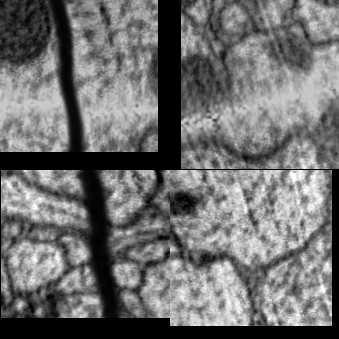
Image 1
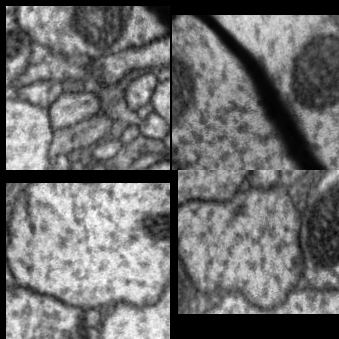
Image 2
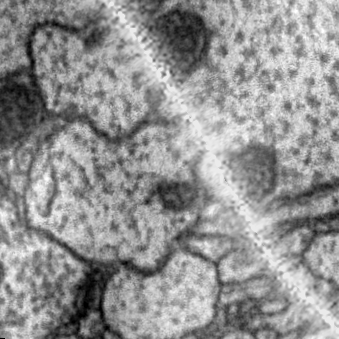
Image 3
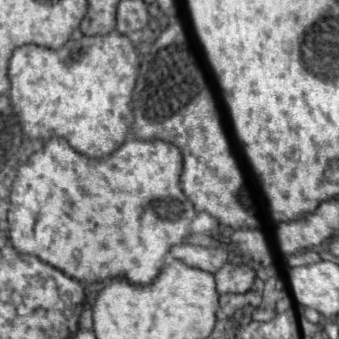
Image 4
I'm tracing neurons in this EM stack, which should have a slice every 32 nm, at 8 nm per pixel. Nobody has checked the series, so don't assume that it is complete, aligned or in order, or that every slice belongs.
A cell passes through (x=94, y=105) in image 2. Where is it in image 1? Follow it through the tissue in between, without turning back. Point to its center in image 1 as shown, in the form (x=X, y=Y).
(x=124, y=274)

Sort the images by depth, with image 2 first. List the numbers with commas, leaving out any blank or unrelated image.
2, 3, 4, 1

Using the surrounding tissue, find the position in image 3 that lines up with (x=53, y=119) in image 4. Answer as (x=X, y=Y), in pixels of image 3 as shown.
(x=76, y=97)

